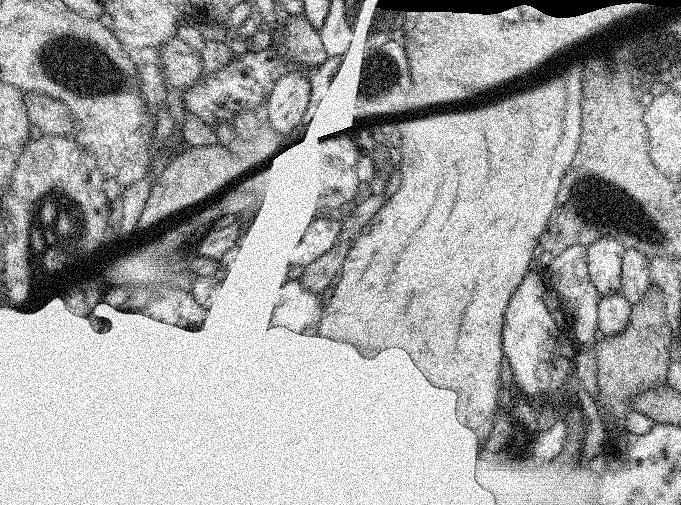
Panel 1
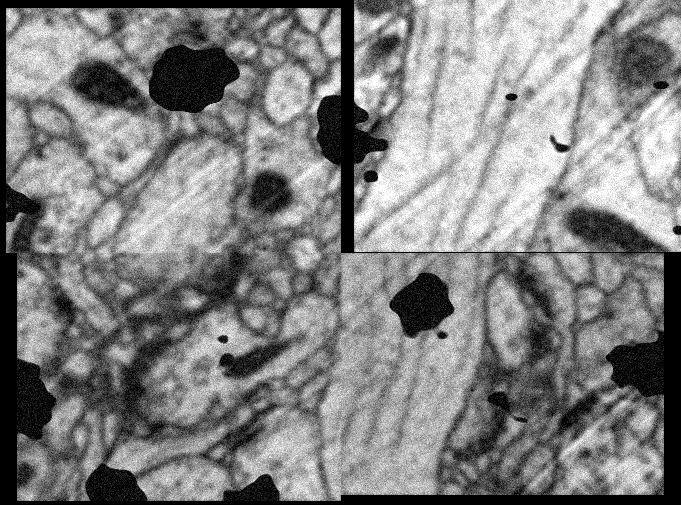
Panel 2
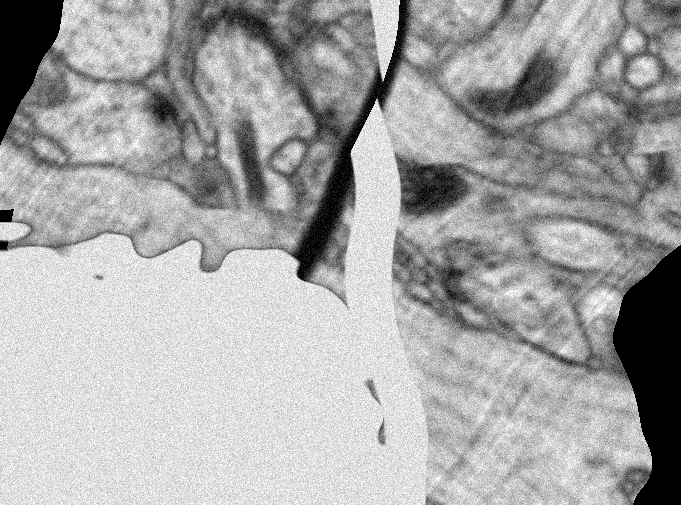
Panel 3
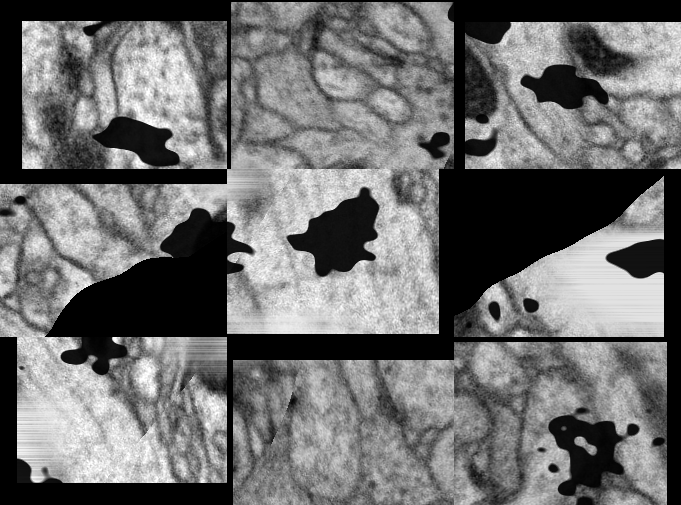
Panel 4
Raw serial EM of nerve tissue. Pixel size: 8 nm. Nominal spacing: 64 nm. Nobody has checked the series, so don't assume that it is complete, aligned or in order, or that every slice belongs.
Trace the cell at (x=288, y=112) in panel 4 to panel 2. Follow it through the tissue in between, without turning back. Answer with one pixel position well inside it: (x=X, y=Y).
(x=615, y=338)

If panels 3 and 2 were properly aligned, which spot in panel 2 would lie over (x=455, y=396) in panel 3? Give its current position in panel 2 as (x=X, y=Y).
(x=470, y=108)

